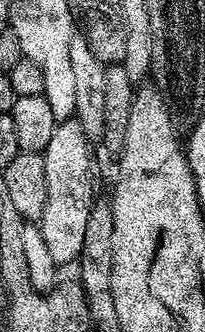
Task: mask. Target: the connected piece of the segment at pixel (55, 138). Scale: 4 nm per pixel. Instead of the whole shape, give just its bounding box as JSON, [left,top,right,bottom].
[40,119,94,266]

